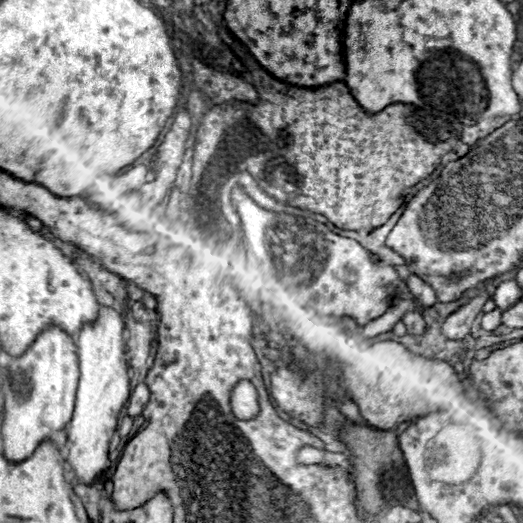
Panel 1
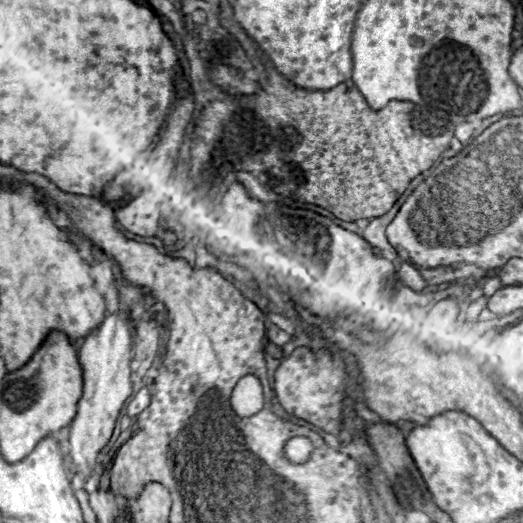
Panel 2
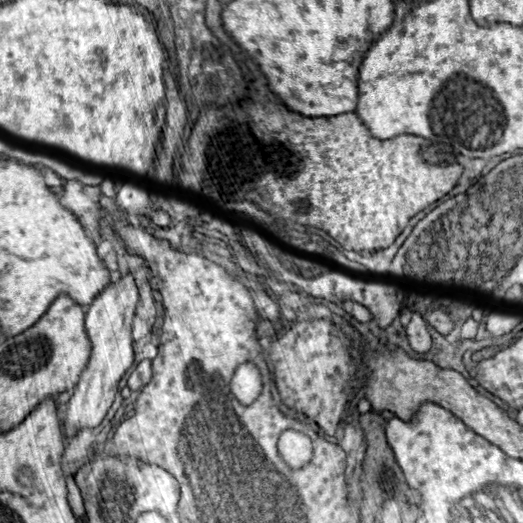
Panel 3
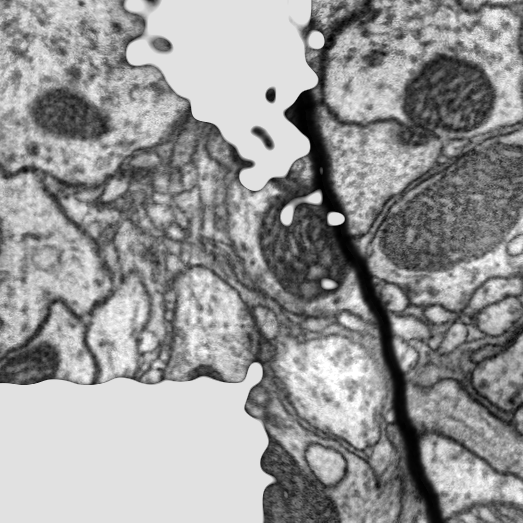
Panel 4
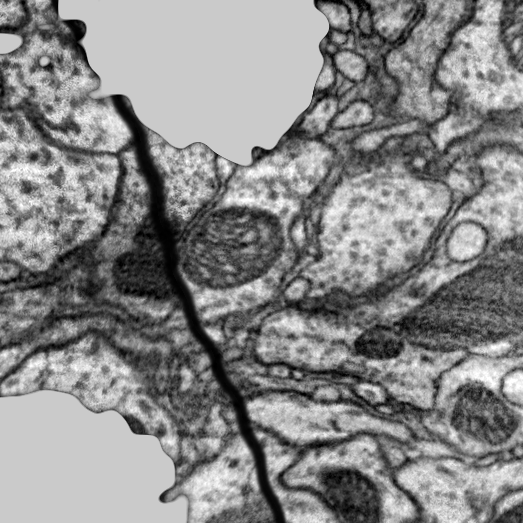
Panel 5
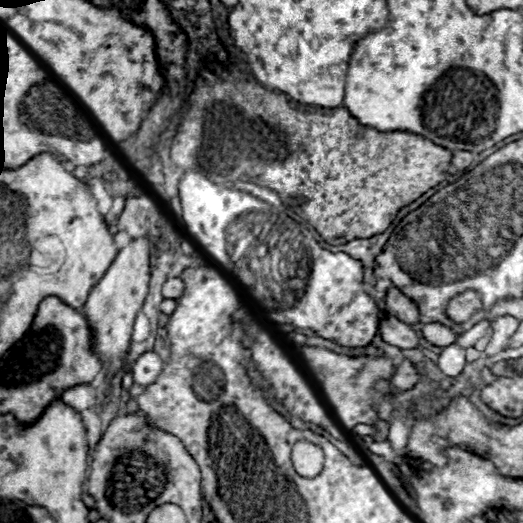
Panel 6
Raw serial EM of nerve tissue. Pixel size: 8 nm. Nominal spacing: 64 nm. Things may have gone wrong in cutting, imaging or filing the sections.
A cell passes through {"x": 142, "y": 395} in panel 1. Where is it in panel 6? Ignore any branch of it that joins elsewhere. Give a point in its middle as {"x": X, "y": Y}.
{"x": 148, "y": 368}

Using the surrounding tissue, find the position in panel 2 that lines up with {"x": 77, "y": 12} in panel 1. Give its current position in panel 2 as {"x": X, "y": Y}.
{"x": 62, "y": 14}

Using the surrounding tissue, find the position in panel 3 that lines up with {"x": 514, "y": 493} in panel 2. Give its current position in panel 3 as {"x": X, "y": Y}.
{"x": 481, "y": 470}

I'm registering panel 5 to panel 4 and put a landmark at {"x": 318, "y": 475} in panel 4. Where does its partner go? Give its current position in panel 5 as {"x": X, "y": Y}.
{"x": 474, "y": 251}

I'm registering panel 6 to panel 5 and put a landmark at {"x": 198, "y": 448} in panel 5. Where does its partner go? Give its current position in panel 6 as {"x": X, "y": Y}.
{"x": 88, "y": 184}

